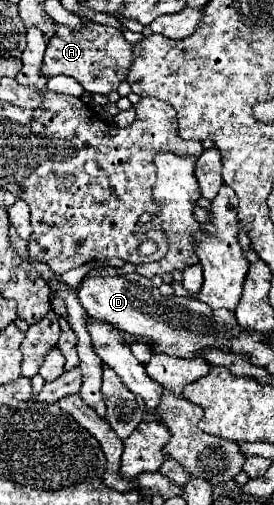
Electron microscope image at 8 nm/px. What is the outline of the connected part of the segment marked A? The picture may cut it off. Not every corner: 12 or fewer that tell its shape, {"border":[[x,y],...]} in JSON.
{"border":[[54,22],[44,78],[108,94],[134,62],[122,32]]}

